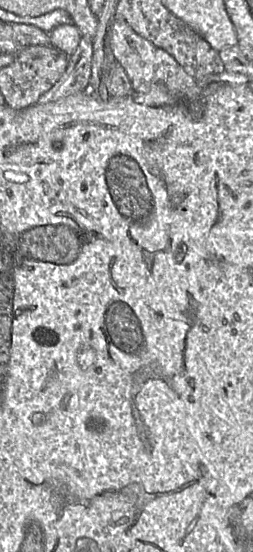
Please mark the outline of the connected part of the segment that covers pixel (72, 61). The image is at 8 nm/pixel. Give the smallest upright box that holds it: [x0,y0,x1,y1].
[38,37,94,104]

